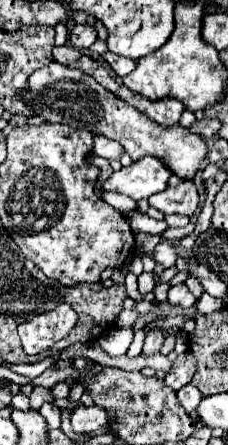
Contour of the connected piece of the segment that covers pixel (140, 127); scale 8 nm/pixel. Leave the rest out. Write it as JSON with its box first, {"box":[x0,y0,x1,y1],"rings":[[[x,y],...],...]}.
{"box":[17,62,207,180],"rings":[[[51,62],[49,66],[29,76],[29,88],[21,90],[17,98],[23,100],[29,108],[33,108],[35,116],[43,116],[45,122],[69,124],[117,140],[119,144],[123,144],[125,152],[133,160],[141,160],[147,154],[157,156],[165,160],[165,164],[169,164],[173,174],[185,180],[191,180],[195,176],[195,172],[203,166],[203,160],[207,156],[207,144],[195,132],[181,126],[173,128],[157,126],[153,120],[145,118],[139,110],[127,106],[113,92],[105,90],[89,74],[75,68],[67,68],[59,62]]]}

